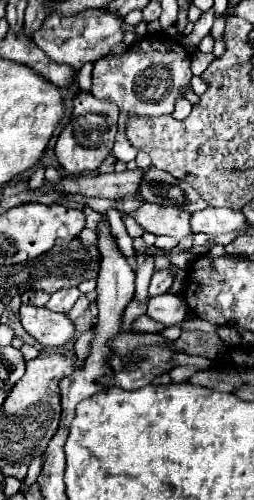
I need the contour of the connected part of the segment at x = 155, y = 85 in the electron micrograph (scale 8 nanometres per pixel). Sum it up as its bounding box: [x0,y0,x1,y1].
[91,32,193,162]

